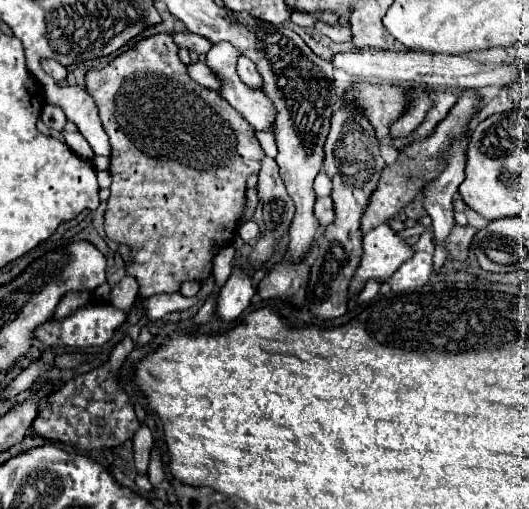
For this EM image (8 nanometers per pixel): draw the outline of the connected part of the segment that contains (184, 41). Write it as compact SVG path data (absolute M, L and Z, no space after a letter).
M177 32L177 34L173 34L173 40L179 48L187 48L197 54L205 54L211 48L209 40L205 40L203 36L197 36L197 34L189 34L189 32Z

